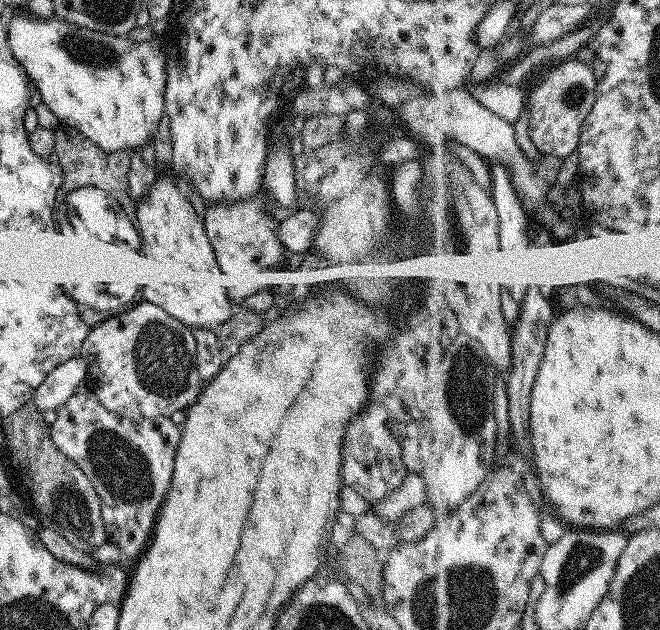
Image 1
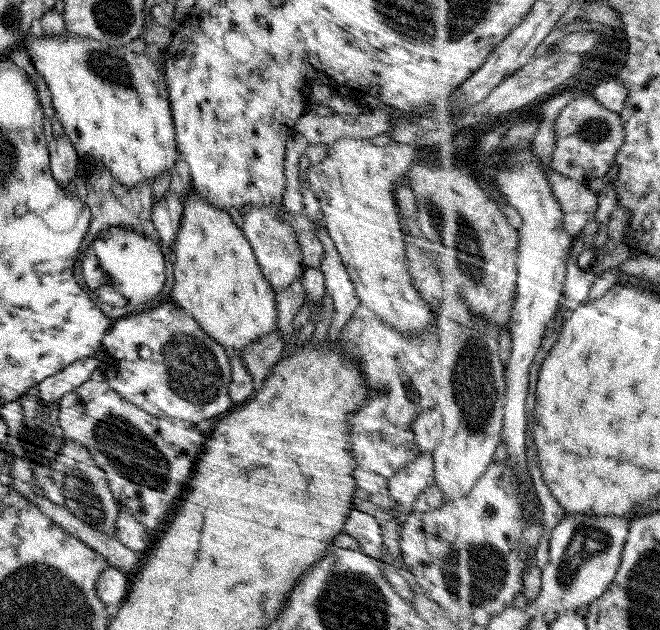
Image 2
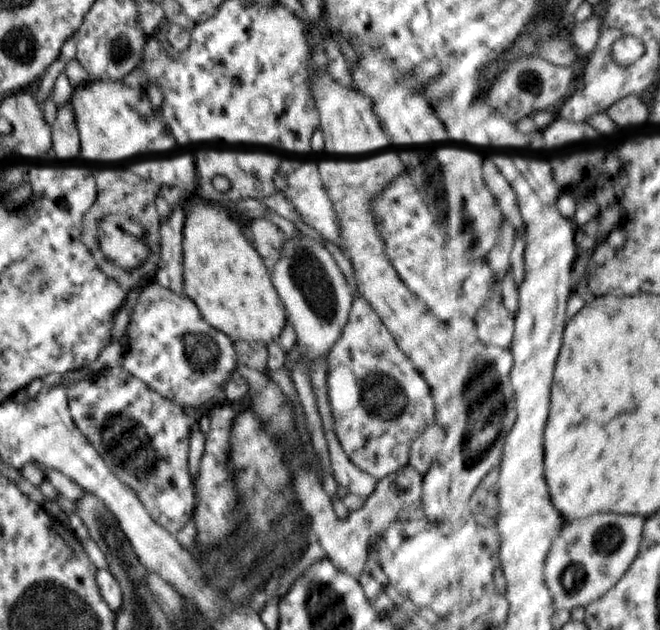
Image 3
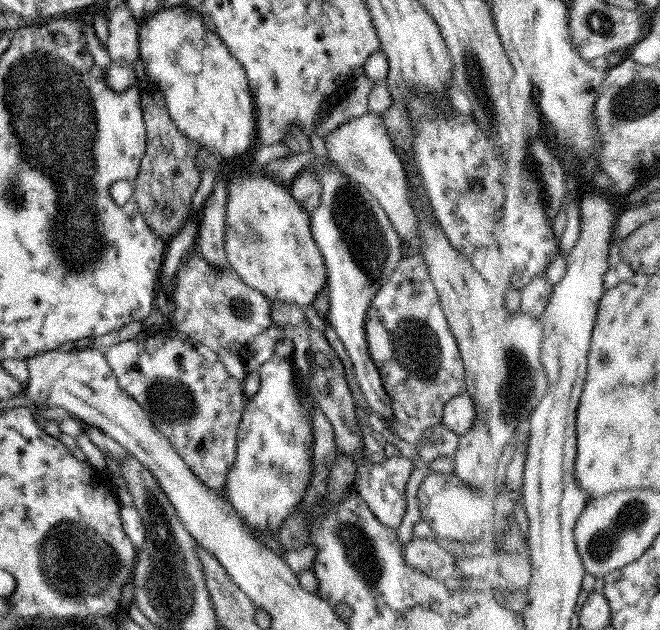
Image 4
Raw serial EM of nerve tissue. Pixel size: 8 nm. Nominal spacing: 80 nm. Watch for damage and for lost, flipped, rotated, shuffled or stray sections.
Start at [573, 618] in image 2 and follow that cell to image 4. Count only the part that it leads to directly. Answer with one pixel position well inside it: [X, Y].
[596, 615]

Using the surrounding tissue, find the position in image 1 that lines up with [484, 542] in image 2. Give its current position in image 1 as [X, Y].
[467, 575]

